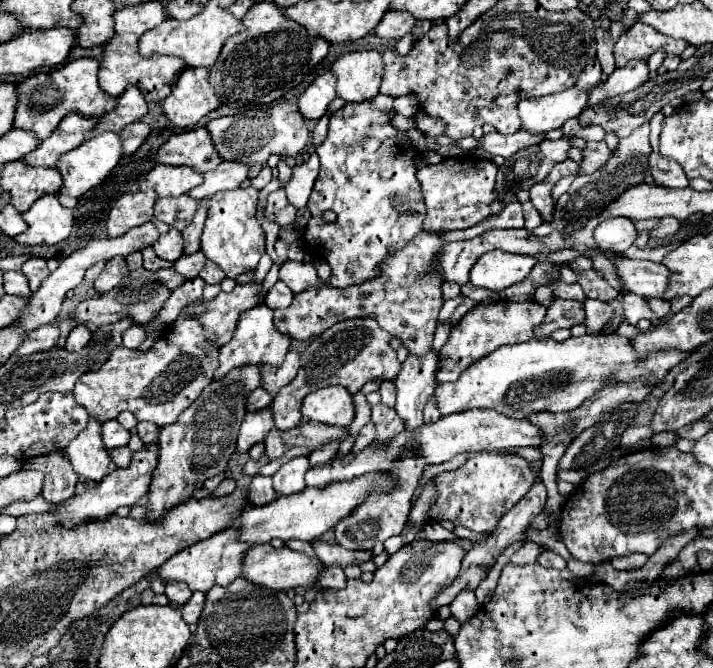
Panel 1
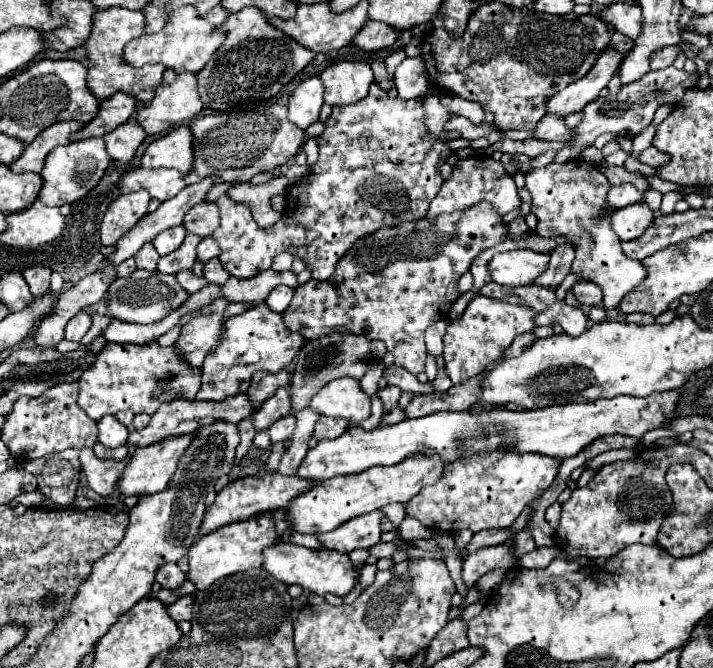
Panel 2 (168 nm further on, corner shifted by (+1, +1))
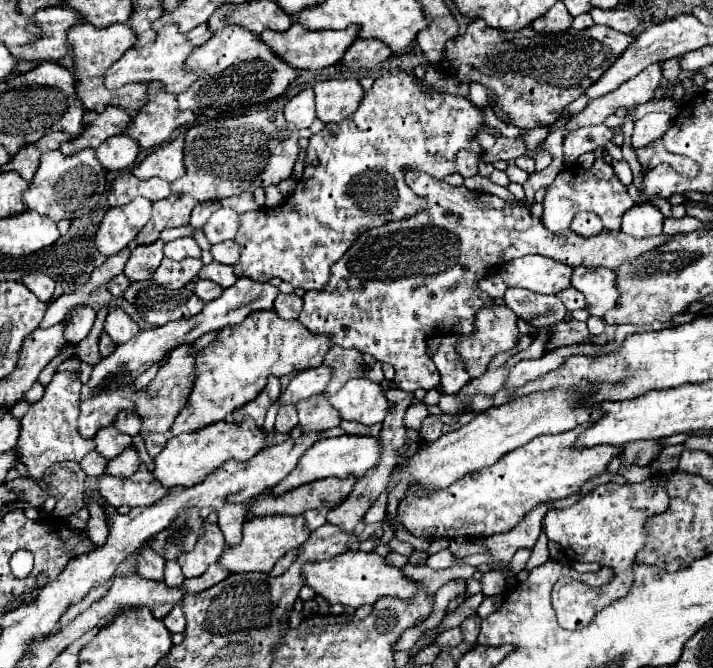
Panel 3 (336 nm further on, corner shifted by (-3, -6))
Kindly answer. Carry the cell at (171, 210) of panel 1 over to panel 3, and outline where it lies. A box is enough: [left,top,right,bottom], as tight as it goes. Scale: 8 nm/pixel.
[203,208,239,244]

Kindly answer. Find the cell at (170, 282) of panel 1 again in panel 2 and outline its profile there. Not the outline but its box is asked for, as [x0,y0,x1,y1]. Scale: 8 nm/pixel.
[175,271,209,293]

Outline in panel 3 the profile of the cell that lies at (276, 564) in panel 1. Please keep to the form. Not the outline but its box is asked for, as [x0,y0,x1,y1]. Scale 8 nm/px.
[303,550,415,608]

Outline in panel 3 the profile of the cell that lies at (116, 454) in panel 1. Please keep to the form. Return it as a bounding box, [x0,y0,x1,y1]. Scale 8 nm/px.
[81,450,109,476]

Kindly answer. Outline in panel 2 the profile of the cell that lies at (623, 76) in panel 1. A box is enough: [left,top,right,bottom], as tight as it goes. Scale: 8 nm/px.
[651,47,681,71]

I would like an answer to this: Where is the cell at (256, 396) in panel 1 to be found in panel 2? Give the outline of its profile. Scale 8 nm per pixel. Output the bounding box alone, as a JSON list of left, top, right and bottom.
[127,395,251,447]

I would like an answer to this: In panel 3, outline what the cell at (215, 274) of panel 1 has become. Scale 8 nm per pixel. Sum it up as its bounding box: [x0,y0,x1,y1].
[199,260,237,288]

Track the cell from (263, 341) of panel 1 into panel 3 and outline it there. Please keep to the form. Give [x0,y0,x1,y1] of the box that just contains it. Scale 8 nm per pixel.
[171,310,331,436]

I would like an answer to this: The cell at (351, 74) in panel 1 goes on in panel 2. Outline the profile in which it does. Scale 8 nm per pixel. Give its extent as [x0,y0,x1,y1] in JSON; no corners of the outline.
[319,61,373,105]

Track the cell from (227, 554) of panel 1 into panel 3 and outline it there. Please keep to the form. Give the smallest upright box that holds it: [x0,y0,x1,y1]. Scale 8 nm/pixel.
[217,516,309,574]

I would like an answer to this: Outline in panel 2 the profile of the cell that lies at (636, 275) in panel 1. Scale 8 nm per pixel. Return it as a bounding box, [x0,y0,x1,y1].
[527,159,647,309]

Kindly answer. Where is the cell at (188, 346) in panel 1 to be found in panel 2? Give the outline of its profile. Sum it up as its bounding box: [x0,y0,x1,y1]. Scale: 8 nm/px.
[79,341,201,421]

